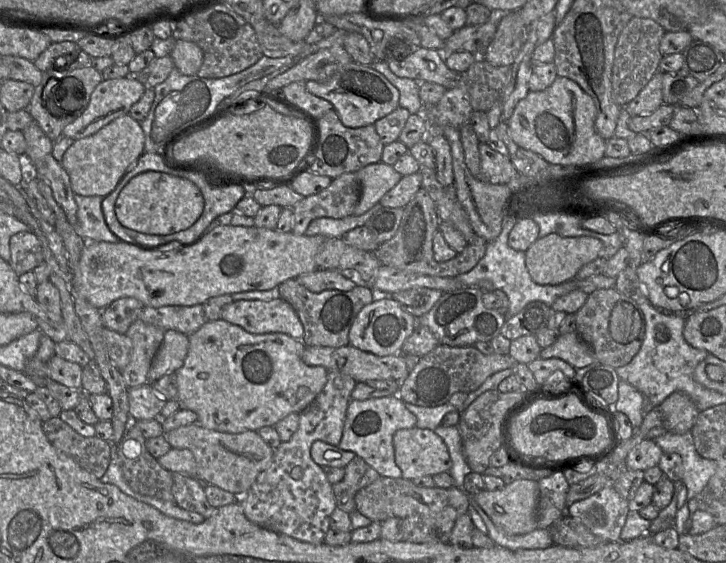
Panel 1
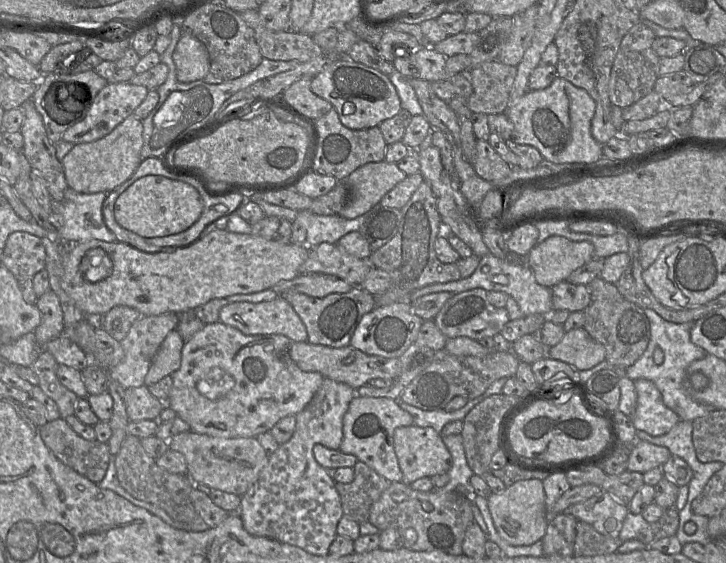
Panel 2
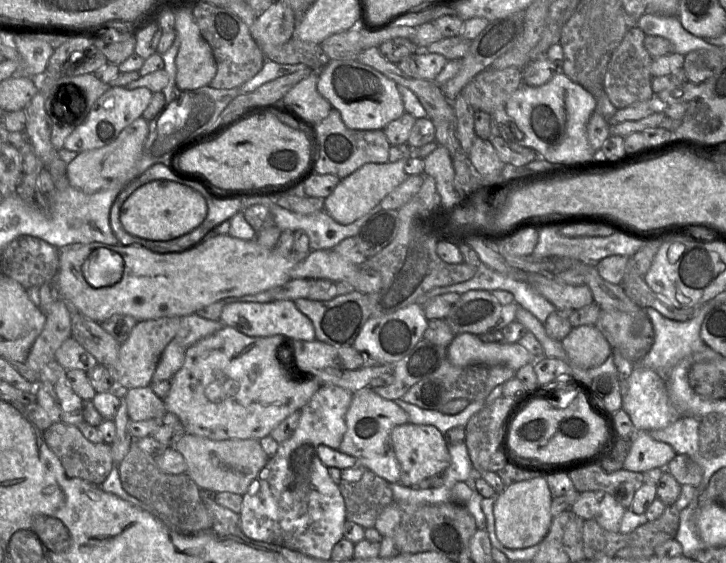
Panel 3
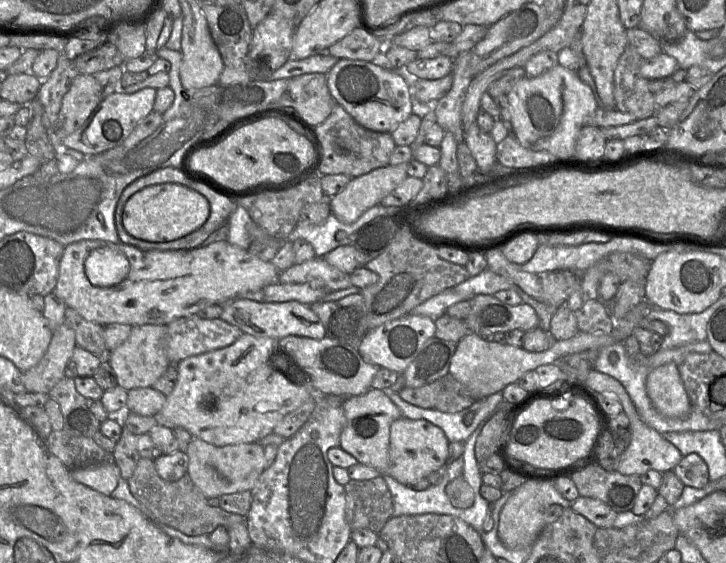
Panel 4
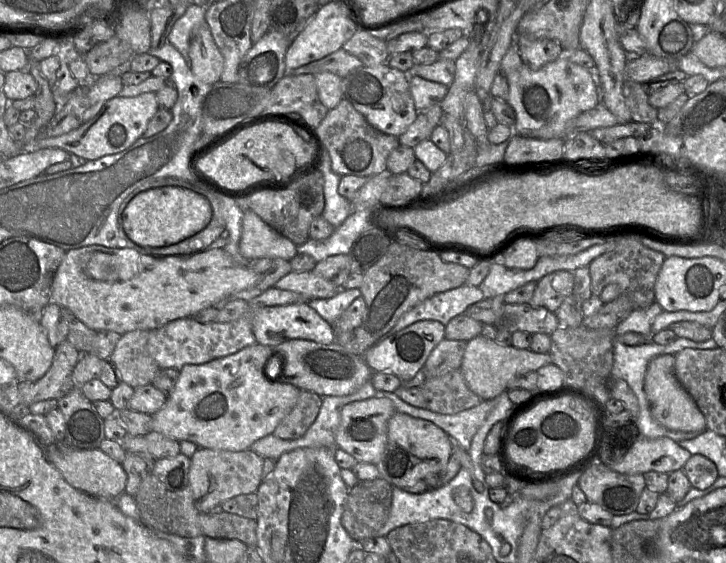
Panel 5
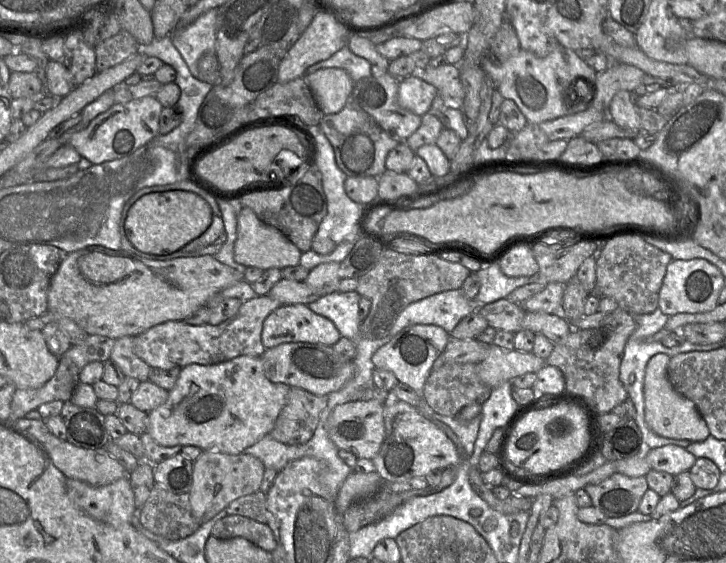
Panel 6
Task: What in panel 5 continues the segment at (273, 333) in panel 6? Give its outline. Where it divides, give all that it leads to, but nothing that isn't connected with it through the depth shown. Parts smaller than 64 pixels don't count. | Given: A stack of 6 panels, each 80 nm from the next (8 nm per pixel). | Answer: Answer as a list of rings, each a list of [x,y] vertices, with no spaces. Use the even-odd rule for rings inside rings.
[[[308,301],[260,308],[253,314],[252,329],[257,343],[272,348],[292,339],[310,340],[320,344],[336,341],[331,324],[312,309]]]

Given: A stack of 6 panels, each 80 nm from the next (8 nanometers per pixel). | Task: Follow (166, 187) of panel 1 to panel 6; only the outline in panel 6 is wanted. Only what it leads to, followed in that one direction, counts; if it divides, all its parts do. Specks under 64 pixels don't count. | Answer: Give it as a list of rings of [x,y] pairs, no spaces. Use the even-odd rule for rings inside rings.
[[[184,190],[150,193],[129,209],[124,230],[129,242],[140,252],[166,255],[200,237],[212,223],[212,210],[199,195]]]

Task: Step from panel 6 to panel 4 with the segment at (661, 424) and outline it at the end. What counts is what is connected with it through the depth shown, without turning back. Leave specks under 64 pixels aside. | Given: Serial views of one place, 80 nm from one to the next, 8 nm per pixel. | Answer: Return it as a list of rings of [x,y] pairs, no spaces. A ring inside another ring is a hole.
[[[675,363],[652,369],[646,378],[646,392],[653,406],[664,416],[682,418],[691,412],[690,397]]]

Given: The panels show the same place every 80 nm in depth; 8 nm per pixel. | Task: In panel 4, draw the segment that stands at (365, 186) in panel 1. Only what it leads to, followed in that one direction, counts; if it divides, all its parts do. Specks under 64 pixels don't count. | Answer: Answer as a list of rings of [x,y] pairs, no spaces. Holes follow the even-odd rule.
[[[388,164],[352,178],[340,193],[329,198],[330,214],[345,224],[355,222],[408,176],[408,164]]]

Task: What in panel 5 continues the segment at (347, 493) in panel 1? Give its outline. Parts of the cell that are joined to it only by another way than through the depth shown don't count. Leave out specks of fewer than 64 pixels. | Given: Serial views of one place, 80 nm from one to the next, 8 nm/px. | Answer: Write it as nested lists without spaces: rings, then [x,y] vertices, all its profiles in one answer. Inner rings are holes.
[[[381,477],[358,481],[349,488],[342,523],[355,541],[375,537],[385,524],[392,507],[392,488]]]

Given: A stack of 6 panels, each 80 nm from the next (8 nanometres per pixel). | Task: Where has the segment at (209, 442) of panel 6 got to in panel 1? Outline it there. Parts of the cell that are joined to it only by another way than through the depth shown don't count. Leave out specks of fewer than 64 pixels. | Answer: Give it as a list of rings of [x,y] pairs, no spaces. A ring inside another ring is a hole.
[[[222,319],[206,321],[198,330],[189,335],[189,350],[184,364],[176,372],[177,397],[181,408],[189,409],[198,415],[201,426],[224,433],[242,433],[245,431],[258,431],[262,427],[274,426],[277,422],[291,413],[301,413],[319,395],[327,383],[329,371],[323,366],[309,366],[302,360],[305,345],[301,340],[292,338],[285,333],[253,334],[245,331],[238,325]]]

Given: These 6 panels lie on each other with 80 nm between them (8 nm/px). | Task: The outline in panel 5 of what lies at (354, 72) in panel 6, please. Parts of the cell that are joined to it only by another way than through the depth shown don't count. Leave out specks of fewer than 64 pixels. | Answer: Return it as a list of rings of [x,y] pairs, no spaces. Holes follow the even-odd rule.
[[[342,48],[324,57],[323,59],[300,66],[287,74],[318,74],[321,72],[330,72],[341,78],[347,76],[351,71],[363,66],[361,60],[349,54]]]

